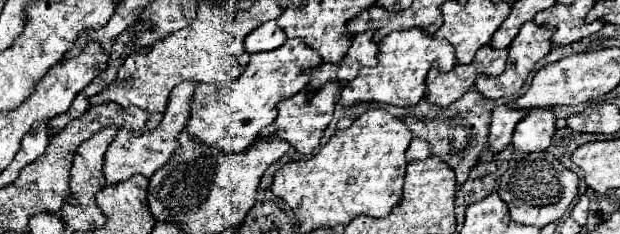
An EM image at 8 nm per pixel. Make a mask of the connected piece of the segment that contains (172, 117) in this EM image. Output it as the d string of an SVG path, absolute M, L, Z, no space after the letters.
M179 83L171 95L169 95L169 103L167 103L167 111L163 115L163 121L153 129L147 131L145 135L135 137L133 131L119 131L115 141L109 145L107 155L105 155L105 165L103 165L103 173L105 173L105 181L109 185L127 181L133 175L143 175L143 177L151 177L157 169L161 169L171 155L177 149L177 137L183 131L185 123L189 121L189 95L193 95L197 83Z

